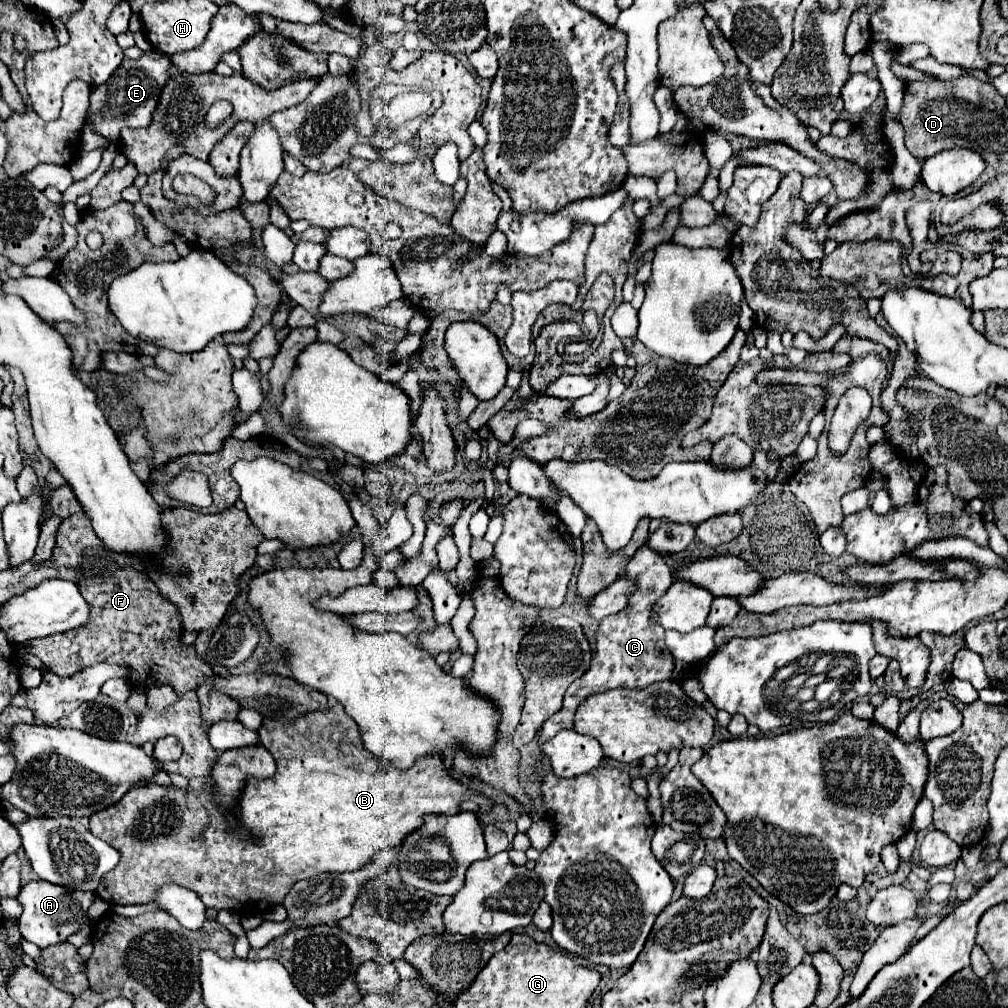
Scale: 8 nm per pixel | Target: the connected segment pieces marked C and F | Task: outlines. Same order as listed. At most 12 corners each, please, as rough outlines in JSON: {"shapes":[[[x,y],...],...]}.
{"shapes":[[[647,543],[629,561],[639,589],[599,623],[589,671],[541,727],[543,747],[573,729],[593,693],[671,679],[653,607],[673,583]],[[133,569],[79,581],[89,627],[35,639],[49,671],[129,665],[135,685],[197,689],[179,609]]]}

